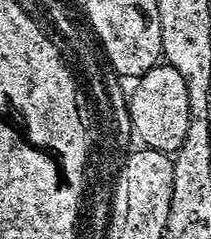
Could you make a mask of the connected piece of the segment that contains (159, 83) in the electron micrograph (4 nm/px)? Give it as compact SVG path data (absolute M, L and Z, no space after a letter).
M158 64L152 66L141 78L139 88L133 98L128 99L132 133L139 139L140 145L151 150L161 150L172 155L187 136L189 109L187 108L187 84L174 66Z

